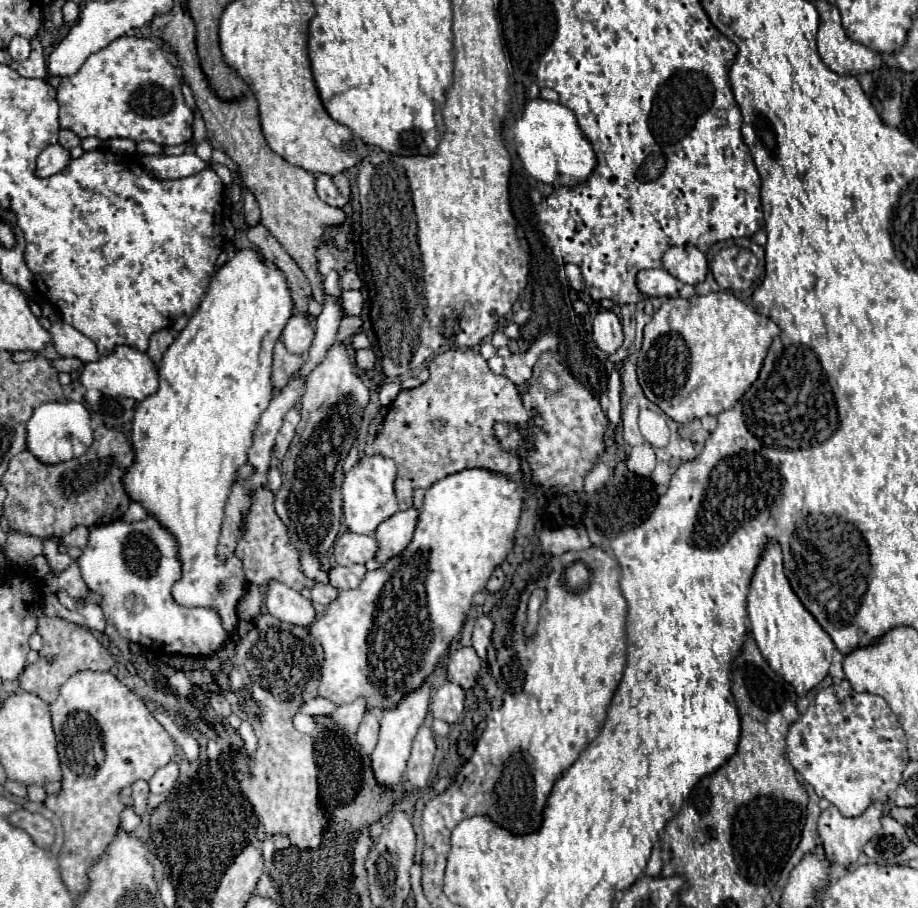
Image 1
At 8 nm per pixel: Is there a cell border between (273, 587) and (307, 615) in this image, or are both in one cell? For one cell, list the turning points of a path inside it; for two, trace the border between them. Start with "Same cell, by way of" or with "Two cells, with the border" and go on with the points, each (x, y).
Same cell, by way of (287, 596), (296, 615)

